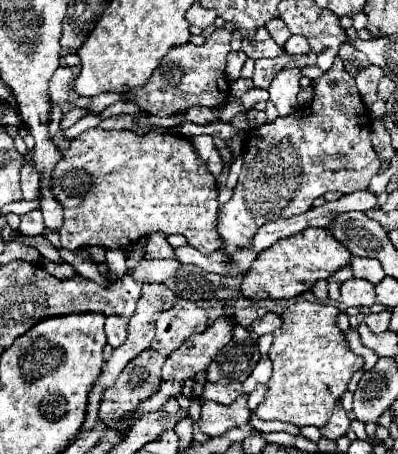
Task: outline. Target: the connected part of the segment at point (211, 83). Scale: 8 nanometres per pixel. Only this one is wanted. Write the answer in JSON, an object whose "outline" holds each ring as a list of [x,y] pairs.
{"outline":[[[215,29],[213,37],[205,39],[203,45],[177,45],[171,47],[169,53],[163,57],[161,65],[153,71],[149,81],[137,89],[131,89],[123,95],[117,93],[101,93],[93,97],[93,101],[87,105],[93,113],[103,111],[105,107],[117,103],[117,101],[133,101],[147,113],[153,113],[157,117],[169,117],[179,111],[187,111],[191,107],[209,107],[215,109],[223,105],[229,97],[229,83],[225,79],[225,59],[231,51],[231,33],[227,29]]]}

